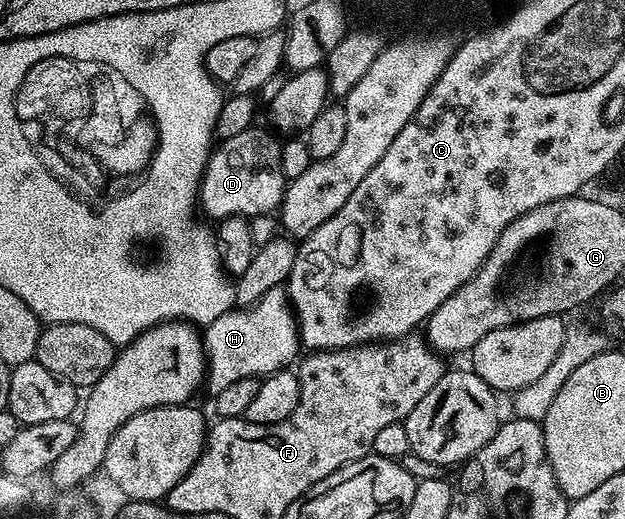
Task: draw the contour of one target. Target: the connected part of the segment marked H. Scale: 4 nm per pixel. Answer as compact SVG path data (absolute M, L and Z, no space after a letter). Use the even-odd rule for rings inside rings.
M284 288L267 291L267 295L263 295L263 299L259 299L254 305L228 309L223 315L219 315L219 319L215 319L215 323L204 326L203 340L207 362L207 389L209 385L210 394L223 391L223 387L228 387L238 379L264 379L271 373L292 366L303 349L301 337L297 333L297 314L289 304L289 295Z

